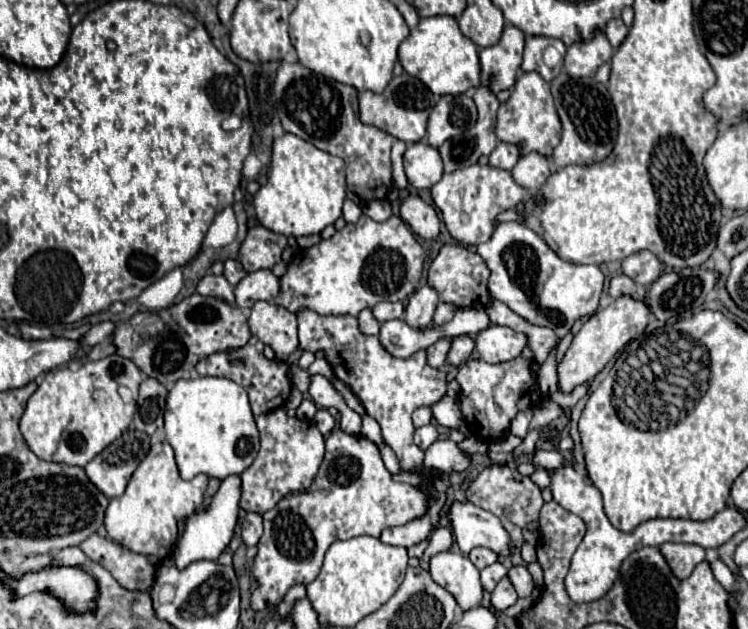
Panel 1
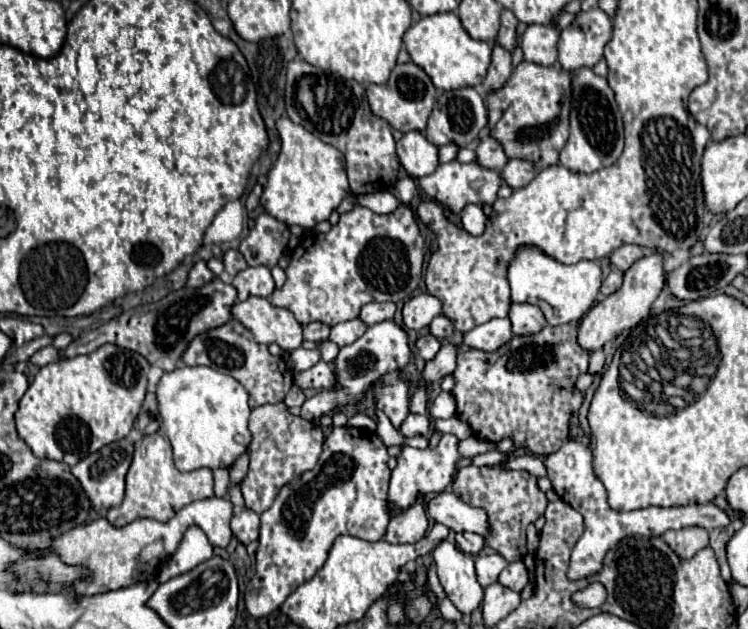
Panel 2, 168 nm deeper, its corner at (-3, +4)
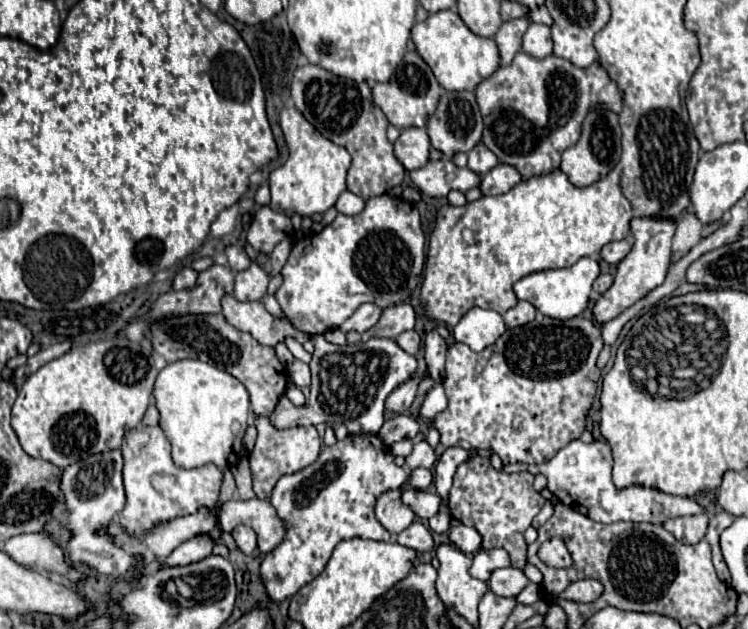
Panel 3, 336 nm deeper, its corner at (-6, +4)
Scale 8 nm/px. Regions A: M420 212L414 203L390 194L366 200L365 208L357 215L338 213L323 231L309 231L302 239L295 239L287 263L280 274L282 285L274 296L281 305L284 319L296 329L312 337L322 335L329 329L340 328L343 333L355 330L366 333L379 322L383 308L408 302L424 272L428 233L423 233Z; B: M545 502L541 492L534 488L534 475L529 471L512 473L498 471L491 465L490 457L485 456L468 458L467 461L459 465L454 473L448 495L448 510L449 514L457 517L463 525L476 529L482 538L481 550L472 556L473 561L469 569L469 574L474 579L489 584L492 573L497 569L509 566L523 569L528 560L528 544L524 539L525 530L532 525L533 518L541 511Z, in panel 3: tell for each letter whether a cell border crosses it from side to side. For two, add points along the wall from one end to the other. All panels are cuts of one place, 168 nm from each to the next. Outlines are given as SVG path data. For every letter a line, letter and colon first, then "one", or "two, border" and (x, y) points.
A: two, border (382, 308), (371, 302), (363, 302), (340, 327)
B: two, border (481, 549), (502, 548), (507, 553), (511, 565)

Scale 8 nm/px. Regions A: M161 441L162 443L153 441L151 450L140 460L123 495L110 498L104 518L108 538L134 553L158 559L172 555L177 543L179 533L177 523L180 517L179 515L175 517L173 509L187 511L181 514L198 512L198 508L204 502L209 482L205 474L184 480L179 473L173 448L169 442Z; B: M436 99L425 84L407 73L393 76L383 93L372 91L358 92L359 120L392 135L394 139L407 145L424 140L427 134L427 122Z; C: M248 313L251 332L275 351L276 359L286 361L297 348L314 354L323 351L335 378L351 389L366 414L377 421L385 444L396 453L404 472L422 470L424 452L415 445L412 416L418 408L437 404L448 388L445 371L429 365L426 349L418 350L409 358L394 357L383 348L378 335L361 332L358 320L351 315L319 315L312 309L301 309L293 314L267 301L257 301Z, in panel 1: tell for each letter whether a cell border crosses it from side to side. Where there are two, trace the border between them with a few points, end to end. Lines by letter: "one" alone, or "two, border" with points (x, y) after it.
A: one
B: one
C: two, border (296, 314), (297, 342), (299, 347)

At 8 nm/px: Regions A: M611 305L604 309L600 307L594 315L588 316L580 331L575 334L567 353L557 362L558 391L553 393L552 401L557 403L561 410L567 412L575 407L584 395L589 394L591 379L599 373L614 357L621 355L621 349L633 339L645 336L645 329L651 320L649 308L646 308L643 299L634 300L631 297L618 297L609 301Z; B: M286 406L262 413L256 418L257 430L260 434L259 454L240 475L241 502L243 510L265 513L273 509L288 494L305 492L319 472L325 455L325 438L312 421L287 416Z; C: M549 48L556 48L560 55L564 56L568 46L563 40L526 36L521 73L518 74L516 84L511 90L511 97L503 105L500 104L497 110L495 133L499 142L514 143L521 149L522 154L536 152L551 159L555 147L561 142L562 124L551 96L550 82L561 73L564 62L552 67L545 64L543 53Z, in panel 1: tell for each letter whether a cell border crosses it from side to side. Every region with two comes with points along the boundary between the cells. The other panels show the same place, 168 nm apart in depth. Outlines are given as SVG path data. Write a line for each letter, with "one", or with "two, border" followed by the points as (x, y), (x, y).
A: two, border (589, 385), (578, 385), (567, 393), (558, 391)
B: one
C: two, border (521, 72), (535, 71), (549, 83)

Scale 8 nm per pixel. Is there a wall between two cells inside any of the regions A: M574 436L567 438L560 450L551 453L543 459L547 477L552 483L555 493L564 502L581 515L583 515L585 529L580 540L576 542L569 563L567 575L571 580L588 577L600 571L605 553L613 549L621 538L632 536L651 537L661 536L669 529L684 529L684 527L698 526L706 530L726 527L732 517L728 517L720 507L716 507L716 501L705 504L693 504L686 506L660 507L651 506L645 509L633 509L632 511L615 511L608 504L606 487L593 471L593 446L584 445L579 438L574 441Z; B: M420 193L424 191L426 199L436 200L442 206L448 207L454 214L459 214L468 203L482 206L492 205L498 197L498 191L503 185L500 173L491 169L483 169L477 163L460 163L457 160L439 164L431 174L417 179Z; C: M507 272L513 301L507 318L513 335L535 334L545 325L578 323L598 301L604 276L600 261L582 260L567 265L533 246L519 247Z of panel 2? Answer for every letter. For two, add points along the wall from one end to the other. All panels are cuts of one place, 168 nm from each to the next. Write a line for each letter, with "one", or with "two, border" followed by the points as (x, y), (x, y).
A: one
B: one
C: two, border (513, 303), (528, 302), (534, 304), (540, 310), (547, 324)

